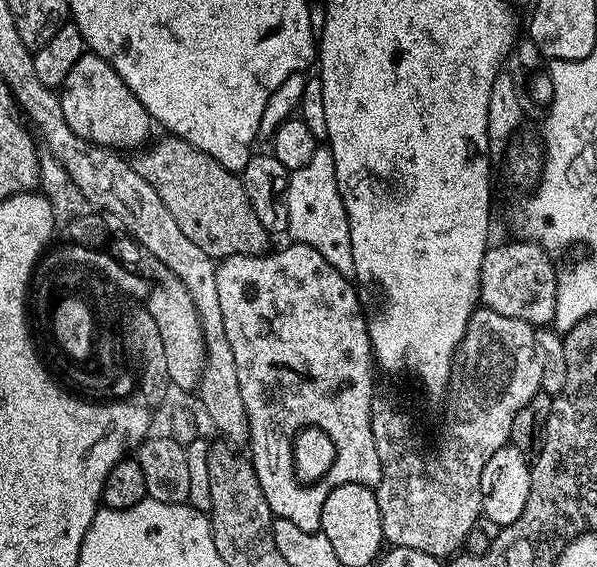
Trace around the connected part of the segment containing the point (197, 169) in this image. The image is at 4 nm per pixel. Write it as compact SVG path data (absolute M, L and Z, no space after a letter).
M171 134L165 138L155 138L145 149L139 150L132 165L136 173L156 189L160 201L164 201L164 209L172 213L184 237L188 237L192 245L204 249L215 261L230 255L263 254L271 246L272 236L260 225L248 201L248 193L244 193L241 178L188 141Z

